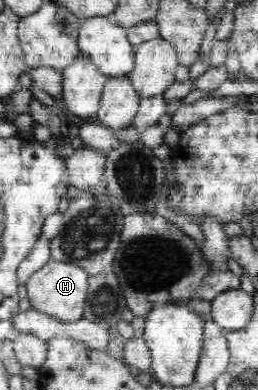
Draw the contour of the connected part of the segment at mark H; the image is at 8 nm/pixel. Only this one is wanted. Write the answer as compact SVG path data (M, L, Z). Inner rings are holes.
M50 260L34 272L27 283L28 299L32 309L46 313L62 322L76 321L84 318L85 302L90 275L78 265Z

